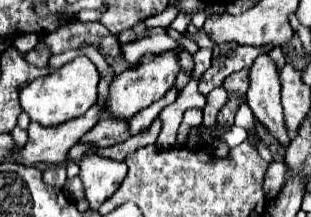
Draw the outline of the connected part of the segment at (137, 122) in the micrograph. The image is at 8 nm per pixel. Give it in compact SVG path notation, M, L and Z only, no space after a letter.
M170 91L170 93L166 93L166 97L162 97L162 99L160 99L158 103L154 103L152 107L144 109L142 113L136 113L136 115L130 119L132 135L136 135L136 133L140 133L140 129L148 127L148 125L158 117L158 113L160 113L166 105L170 105L170 103L176 99L176 95L178 95L178 91Z

